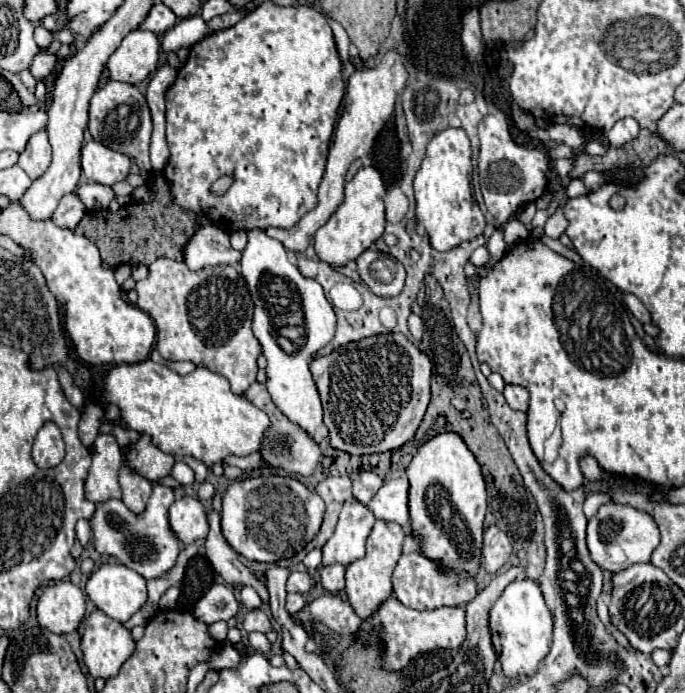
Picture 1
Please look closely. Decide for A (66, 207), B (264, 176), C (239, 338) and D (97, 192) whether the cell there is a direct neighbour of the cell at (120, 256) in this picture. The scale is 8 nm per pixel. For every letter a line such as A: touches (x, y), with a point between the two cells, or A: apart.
A: touches (80, 220)
B: touches (174, 200)
C: touches (167, 258)
D: touches (97, 210)

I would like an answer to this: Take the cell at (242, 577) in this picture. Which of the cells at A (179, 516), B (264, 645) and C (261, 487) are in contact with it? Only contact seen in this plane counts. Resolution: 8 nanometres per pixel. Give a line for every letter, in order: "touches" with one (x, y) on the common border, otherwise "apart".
A: touches (207, 522)
B: apart
C: touches (227, 540)

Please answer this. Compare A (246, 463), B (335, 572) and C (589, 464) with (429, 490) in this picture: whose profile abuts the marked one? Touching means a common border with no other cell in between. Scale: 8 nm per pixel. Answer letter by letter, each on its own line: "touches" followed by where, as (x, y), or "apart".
A: apart
B: apart
C: apart

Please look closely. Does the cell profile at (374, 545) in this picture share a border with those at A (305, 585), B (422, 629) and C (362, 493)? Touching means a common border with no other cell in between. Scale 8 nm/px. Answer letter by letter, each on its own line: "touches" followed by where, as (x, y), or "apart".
A: apart
B: touches (377, 609)
C: apart

